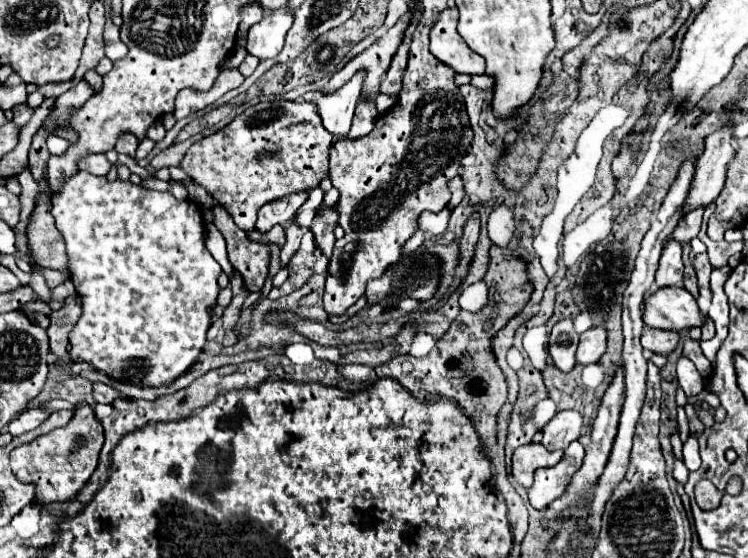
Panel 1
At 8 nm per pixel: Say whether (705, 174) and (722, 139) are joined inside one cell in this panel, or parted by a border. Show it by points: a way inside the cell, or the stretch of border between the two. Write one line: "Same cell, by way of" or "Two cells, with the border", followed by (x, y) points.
Same cell, by way of (716, 155)

